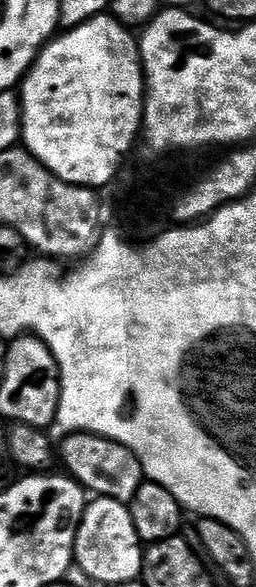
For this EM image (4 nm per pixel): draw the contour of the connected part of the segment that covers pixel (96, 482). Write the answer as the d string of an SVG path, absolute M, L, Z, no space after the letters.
M71 432L61 443L60 460L66 463L65 471L77 480L87 493L95 497L107 496L113 500L128 502L136 494L136 490L140 490L144 482L142 464L136 454L132 454L132 450L122 444L91 432Z

